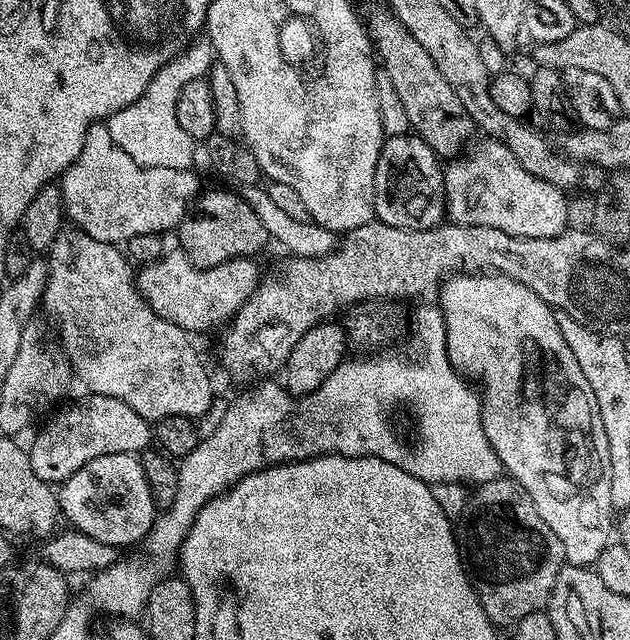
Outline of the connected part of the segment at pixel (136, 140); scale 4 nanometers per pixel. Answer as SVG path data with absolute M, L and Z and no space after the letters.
M199 36L188 42L176 58L169 60L169 64L162 66L153 80L149 80L149 86L137 100L106 119L109 136L113 136L115 143L129 152L137 164L188 169L195 158L197 142L189 136L189 132L185 132L185 128L181 128L181 124L177 124L177 96L189 80L204 77L215 61L215 50L208 38Z

